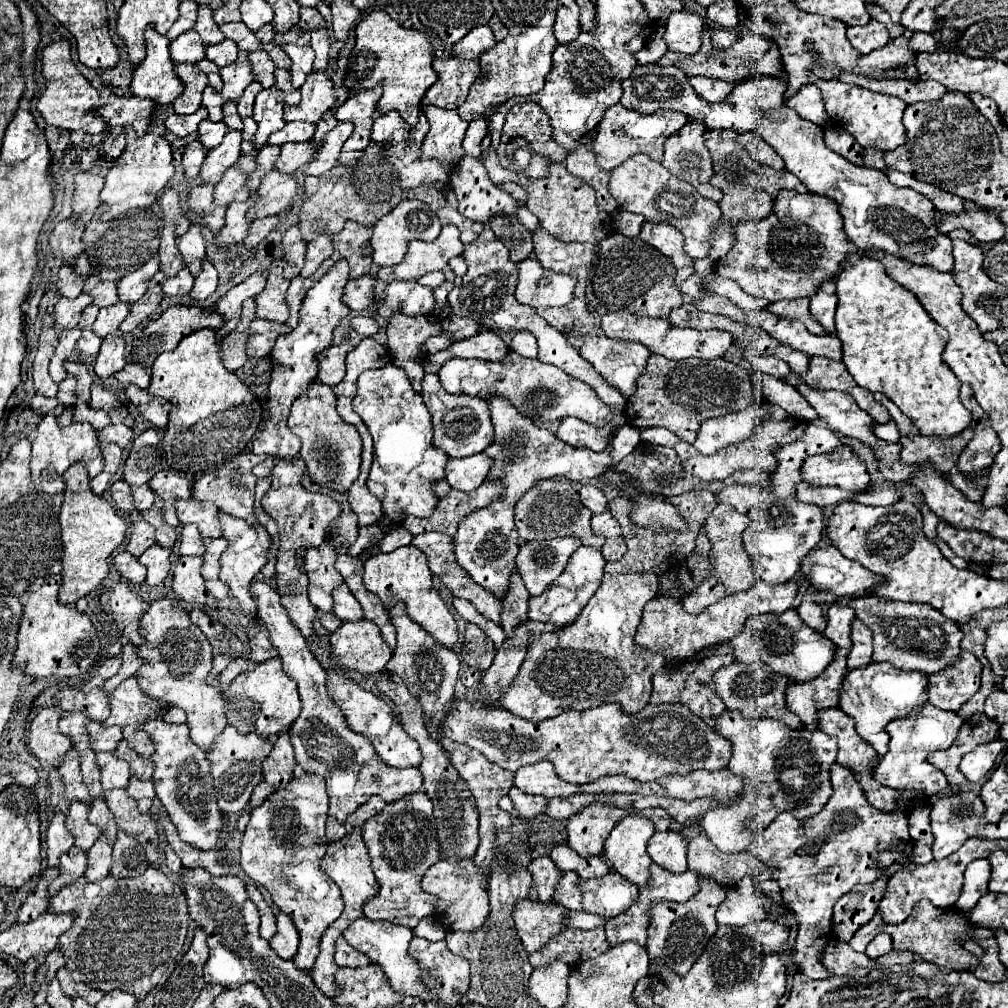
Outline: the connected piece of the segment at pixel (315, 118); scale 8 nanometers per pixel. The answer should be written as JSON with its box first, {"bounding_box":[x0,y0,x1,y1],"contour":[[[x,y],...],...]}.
{"bounding_box":[283,70,337,124],"contour":[[[315,70],[307,76],[307,82],[301,86],[301,94],[303,94],[303,100],[299,106],[285,106],[283,118],[287,122],[303,120],[303,122],[317,124],[337,100],[333,80],[321,70]]]}

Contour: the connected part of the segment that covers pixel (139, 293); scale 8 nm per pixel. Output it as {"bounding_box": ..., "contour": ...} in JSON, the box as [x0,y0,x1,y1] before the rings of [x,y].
{"bounding_box":[119,256,159,304],"contour":[[[153,256],[139,270],[135,270],[135,272],[127,274],[125,278],[121,278],[119,280],[119,300],[133,304],[139,298],[143,298],[143,294],[147,292],[147,284],[149,284],[151,276],[155,276],[157,272],[159,272],[159,258]]]}

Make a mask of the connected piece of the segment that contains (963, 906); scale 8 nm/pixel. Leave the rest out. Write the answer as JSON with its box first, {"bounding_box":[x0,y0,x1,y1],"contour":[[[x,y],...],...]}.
{"bounding_box":[957,858,991,912],"contour":[[[983,858],[983,860],[973,860],[967,870],[965,870],[965,884],[963,884],[963,890],[961,890],[961,896],[957,900],[957,908],[963,910],[963,912],[969,912],[977,900],[987,894],[987,884],[991,880],[991,866],[989,866],[989,860]]]}

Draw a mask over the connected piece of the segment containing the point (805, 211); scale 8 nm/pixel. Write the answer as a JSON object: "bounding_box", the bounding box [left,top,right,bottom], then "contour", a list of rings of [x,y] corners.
{"bounding_box":[715,190,857,302],"contour":[[[781,190],[775,198],[773,212],[763,220],[747,220],[735,226],[735,244],[729,254],[717,260],[715,272],[723,278],[735,280],[749,296],[765,298],[769,302],[785,300],[785,298],[809,298],[813,296],[823,280],[835,276],[839,272],[837,260],[843,260],[849,252],[857,248],[847,242],[843,232],[843,216],[839,208],[835,208],[835,200],[827,196],[819,196],[815,192],[795,192],[795,190]]]}

